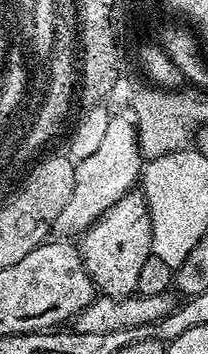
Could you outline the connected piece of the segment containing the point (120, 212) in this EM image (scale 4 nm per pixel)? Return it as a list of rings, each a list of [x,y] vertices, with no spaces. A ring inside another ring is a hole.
[[[130,190],[104,216],[92,222],[86,232],[82,233],[77,247],[83,256],[83,265],[89,274],[91,281],[95,283],[96,289],[104,296],[129,296],[136,291],[141,266],[152,255],[151,251],[151,215],[147,209],[147,199],[143,197],[142,191]]]

